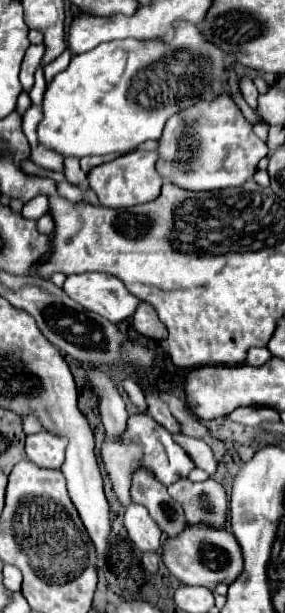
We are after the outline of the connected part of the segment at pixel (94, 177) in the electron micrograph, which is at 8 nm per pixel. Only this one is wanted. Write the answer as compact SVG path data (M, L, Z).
M133 151L123 157L117 157L109 163L103 163L87 173L89 187L97 193L99 203L111 209L119 207L133 207L139 203L153 201L161 191L161 177L155 171L157 153L155 151Z

